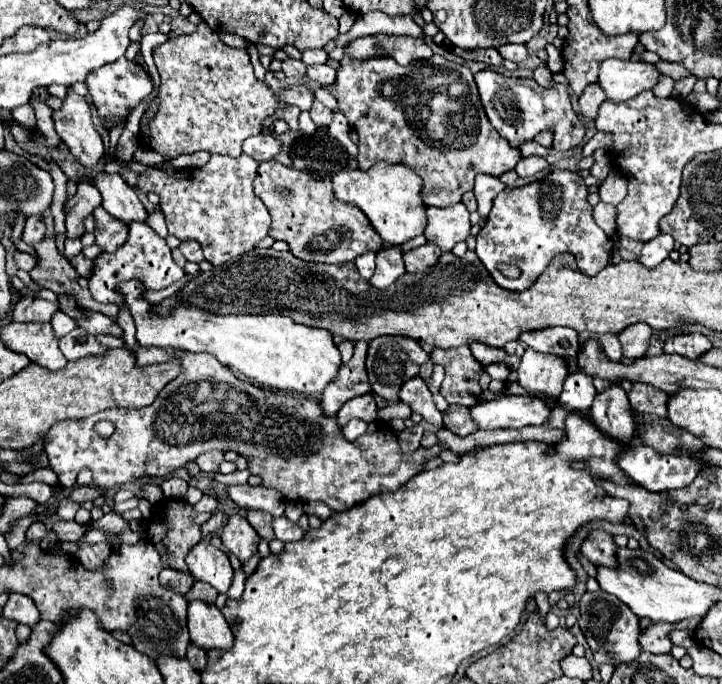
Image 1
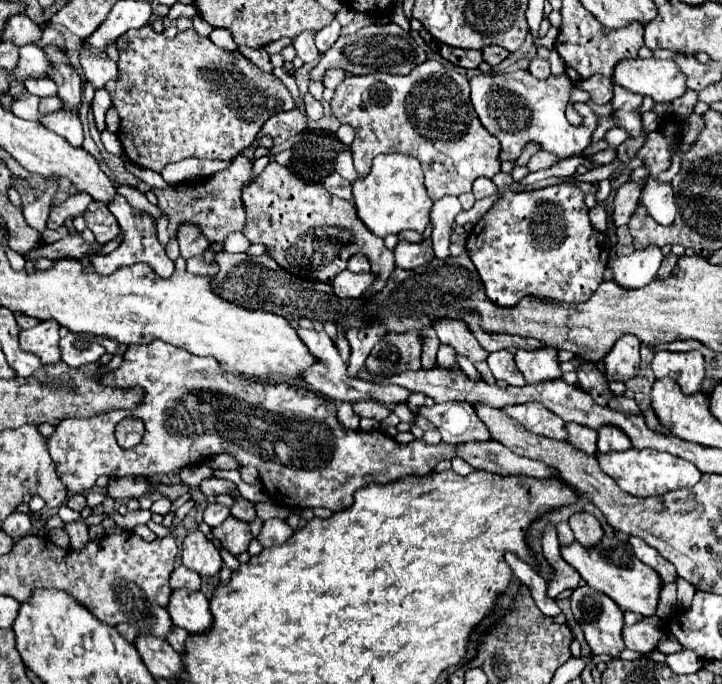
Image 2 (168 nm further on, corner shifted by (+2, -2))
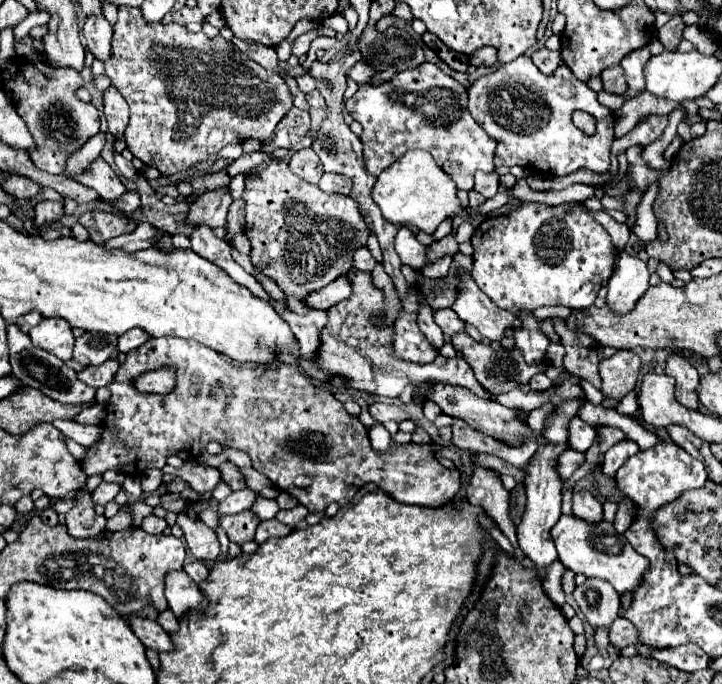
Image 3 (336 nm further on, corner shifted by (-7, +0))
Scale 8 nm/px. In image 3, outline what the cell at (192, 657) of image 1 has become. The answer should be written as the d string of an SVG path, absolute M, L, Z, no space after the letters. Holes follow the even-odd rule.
M167 610L167 612L161 612L159 614L159 618L157 618L157 622L171 634L171 632L175 632L175 630L179 630L179 620L175 618L175 614L171 612L171 610Z

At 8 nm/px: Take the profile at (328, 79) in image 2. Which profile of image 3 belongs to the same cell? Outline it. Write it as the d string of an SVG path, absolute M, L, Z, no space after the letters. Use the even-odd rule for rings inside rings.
M357 62L357 64L347 72L347 78L355 80L357 84L363 84L363 82L369 82L369 78L371 78L373 74L375 74L375 72L371 72L371 66L369 66L369 64Z

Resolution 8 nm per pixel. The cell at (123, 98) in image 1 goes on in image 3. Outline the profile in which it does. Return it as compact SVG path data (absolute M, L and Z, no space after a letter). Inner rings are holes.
M89 16L83 26L83 36L87 40L87 48L91 50L91 54L97 60L105 62L111 58L113 28L109 26L109 22L103 16Z

